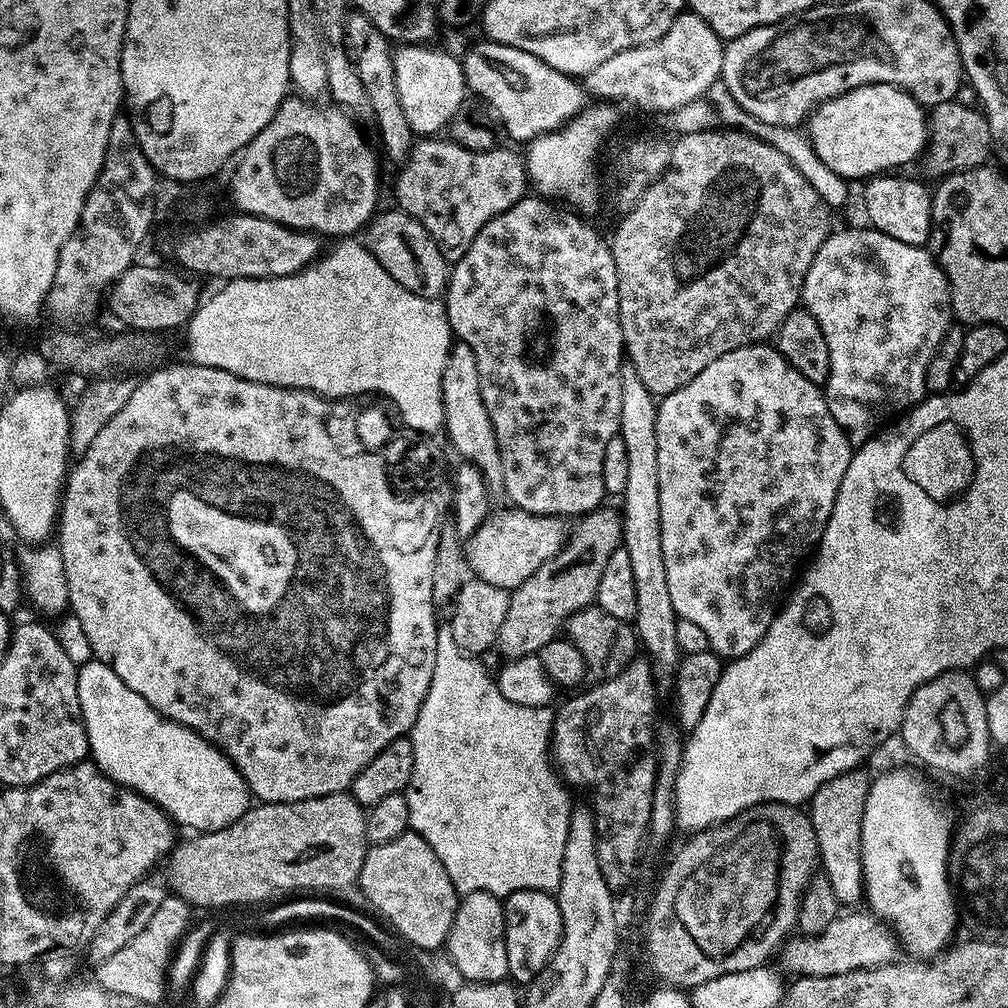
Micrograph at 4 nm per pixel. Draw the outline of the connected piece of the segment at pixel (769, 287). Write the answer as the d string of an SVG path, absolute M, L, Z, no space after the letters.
M718 131L681 135L672 144L672 157L664 175L658 177L642 195L635 197L633 204L636 205L617 222L616 229L610 235L612 257L618 274L618 306L626 360L634 366L638 378L642 378L642 386L646 386L646 390L650 390L657 398L669 396L674 390L686 386L686 382L698 378L698 374L702 374L702 370L706 370L710 362L718 362L722 354L730 354L730 350L738 350L747 344L767 341L779 329L786 314L793 312L801 303L800 291L804 285L806 270L810 270L814 254L818 254L822 242L826 242L833 227L832 220L828 217L829 206L798 172L789 157L748 132Z

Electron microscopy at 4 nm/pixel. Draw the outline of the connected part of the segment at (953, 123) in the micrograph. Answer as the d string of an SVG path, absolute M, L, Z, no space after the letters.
M959 99L947 100L941 104L935 105L931 109L928 121L928 143L924 146L922 153L922 161L924 160L924 168L930 175L935 178L943 178L952 176L955 172L965 172L971 168L981 167L985 163L984 160L988 156L988 151L993 151L994 145L992 135L990 134L990 126L988 119L984 117L983 111L979 107L971 108L968 104L960 104Z

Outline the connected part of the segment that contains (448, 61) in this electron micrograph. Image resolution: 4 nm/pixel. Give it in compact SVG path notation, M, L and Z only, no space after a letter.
M402 44L393 51L394 76L398 82L398 100L413 133L428 138L447 129L454 114L466 103L464 66L448 52L428 44Z

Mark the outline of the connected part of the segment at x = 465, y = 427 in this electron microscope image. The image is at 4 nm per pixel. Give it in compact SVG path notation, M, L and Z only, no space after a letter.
M453 343L446 358L446 366L442 370L440 397L444 407L443 431L448 432L453 450L460 455L461 461L478 466L482 478L488 484L489 493L503 493L502 454L498 450L498 438L494 434L486 402L482 402L482 382L478 382L478 361L474 359L474 350L470 350L470 346Z

